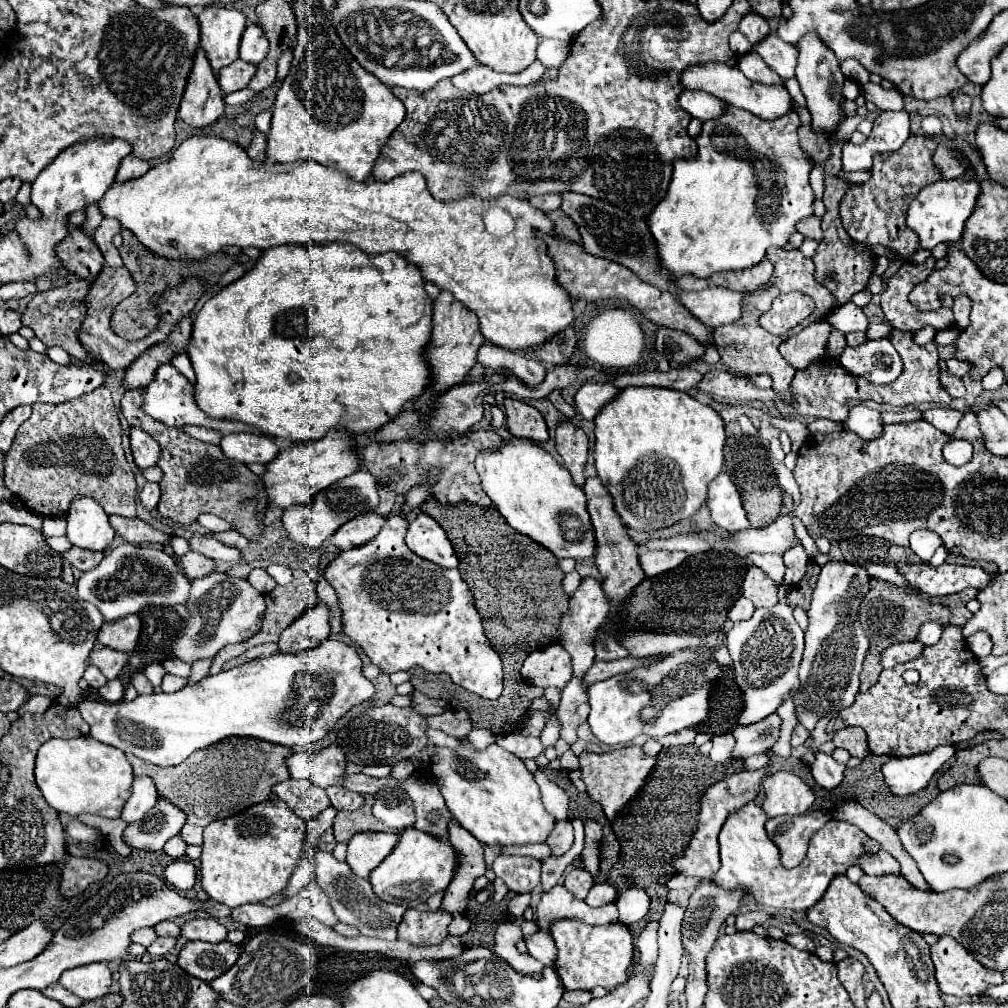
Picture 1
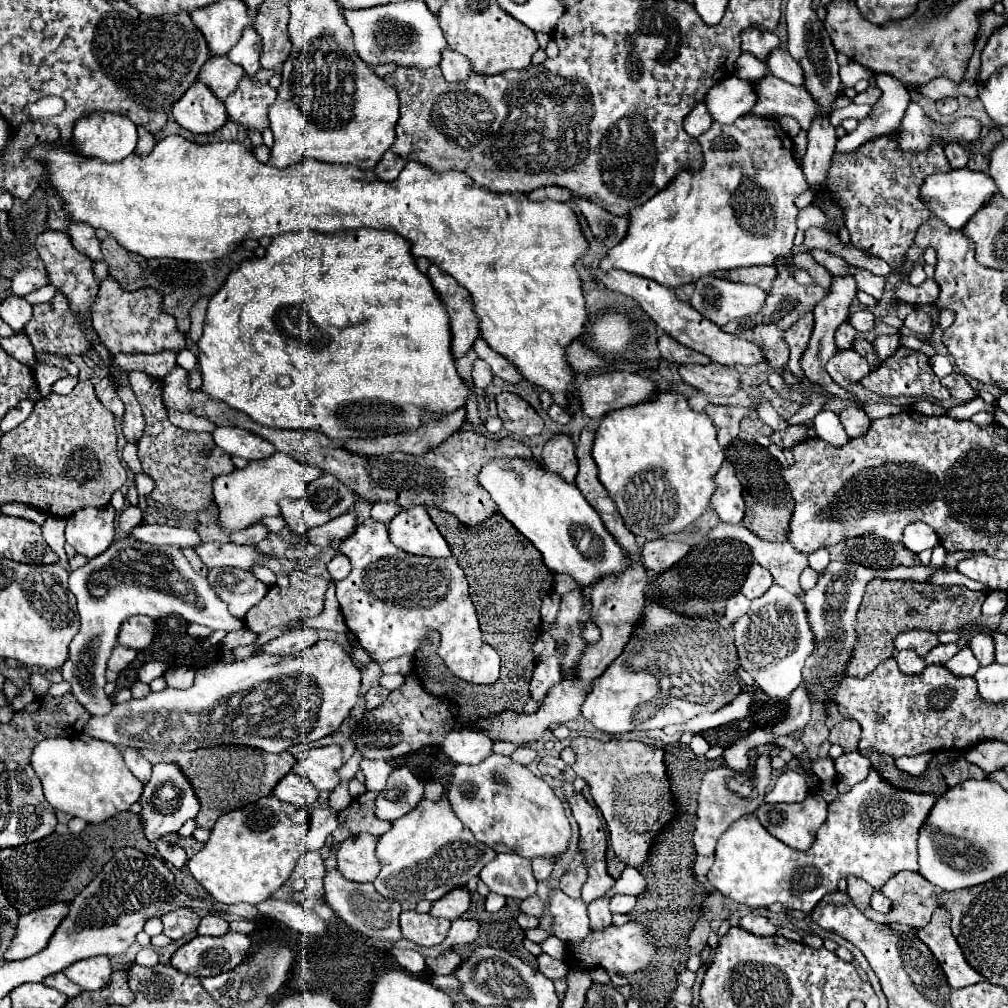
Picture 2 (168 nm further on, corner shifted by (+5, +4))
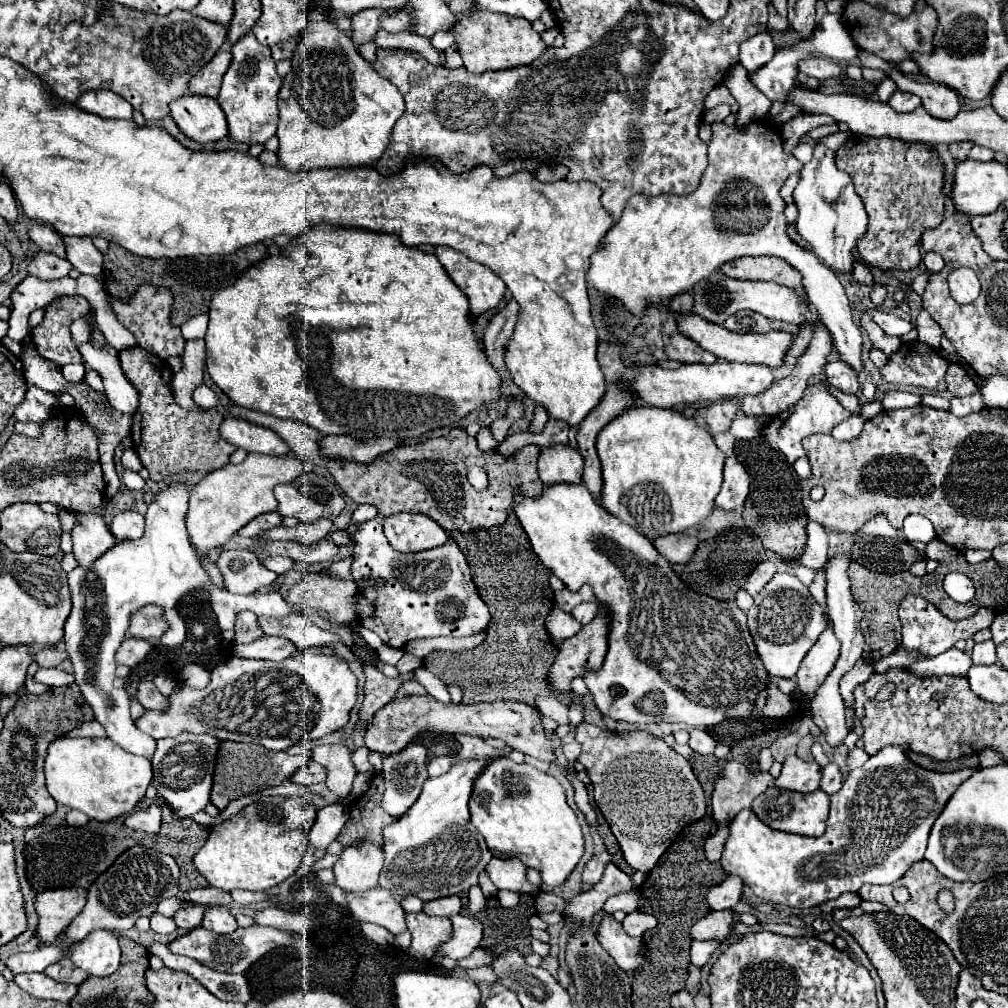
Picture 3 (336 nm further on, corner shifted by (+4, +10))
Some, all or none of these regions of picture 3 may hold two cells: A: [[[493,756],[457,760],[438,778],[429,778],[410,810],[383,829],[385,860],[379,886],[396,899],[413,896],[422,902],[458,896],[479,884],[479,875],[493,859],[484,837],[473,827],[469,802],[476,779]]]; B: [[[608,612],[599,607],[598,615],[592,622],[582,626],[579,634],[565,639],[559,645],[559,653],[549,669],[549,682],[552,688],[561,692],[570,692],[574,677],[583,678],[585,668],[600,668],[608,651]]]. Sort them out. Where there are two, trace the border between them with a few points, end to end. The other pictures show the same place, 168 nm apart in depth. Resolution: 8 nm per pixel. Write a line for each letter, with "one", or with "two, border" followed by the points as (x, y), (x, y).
A: one
B: one

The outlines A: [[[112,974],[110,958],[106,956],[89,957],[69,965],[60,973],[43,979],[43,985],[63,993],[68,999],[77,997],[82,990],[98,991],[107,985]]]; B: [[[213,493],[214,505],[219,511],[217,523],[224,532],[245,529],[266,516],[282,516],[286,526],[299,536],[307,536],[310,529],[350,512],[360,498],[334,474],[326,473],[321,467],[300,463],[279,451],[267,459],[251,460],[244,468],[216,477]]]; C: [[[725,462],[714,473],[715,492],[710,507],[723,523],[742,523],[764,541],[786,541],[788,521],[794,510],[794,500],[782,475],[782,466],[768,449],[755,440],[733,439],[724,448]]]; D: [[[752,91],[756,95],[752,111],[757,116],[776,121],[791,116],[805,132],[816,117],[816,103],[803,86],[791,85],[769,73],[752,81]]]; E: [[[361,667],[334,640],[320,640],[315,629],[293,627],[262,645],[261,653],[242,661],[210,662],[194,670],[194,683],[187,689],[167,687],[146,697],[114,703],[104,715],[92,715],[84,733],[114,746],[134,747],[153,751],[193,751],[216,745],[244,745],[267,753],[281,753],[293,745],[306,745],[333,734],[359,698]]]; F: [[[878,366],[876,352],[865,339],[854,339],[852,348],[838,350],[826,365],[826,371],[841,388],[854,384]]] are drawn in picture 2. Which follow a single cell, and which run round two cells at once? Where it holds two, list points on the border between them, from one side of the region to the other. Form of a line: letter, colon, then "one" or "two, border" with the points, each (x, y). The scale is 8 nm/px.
A: two, border (61, 972), (72, 982), (82, 989)
B: two, border (326, 473), (310, 482), (300, 498), (284, 498), (278, 504), (280, 515)
C: two, border (725, 461), (734, 469), (742, 487), (742, 498), (745, 505), (742, 522)
D: one
E: two, border (320, 640), (295, 653), (285, 655), (261, 653)
F: two, border (851, 348), (856, 350), (873, 366)

